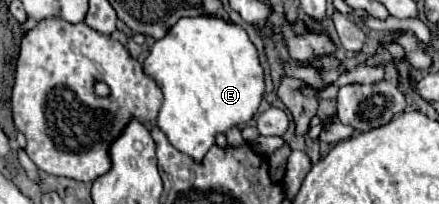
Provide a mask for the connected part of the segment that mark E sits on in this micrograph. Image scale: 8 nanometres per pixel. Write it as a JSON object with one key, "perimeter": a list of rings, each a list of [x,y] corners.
{"perimeter":[[[208,16],[178,20],[178,24],[152,46],[144,60],[144,72],[156,80],[164,94],[156,120],[158,128],[176,150],[194,162],[202,162],[206,152],[216,144],[218,134],[248,124],[258,112],[266,90],[258,50],[244,28]]]}

